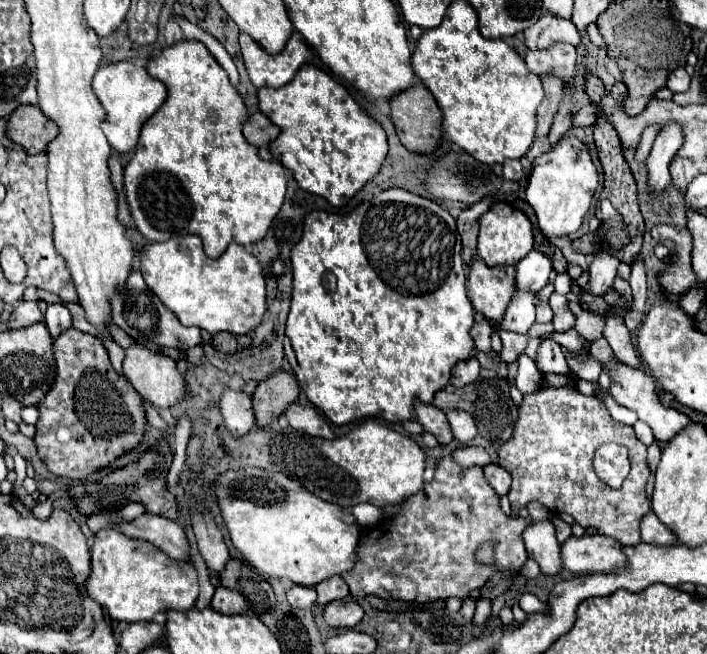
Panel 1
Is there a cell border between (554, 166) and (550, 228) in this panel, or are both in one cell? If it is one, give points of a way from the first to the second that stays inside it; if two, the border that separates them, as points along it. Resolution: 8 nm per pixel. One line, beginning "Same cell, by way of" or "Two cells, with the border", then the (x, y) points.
Same cell, by way of (564, 197)

